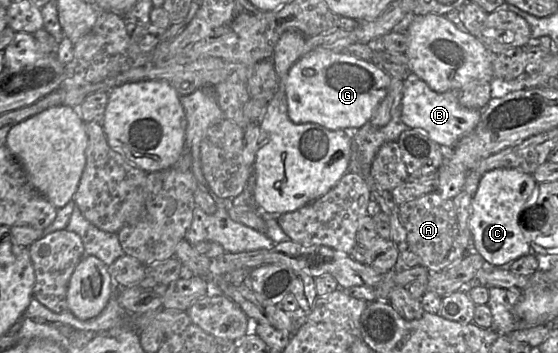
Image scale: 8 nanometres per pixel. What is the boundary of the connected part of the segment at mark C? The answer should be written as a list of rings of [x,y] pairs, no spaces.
[[[497,168],[485,172],[481,178],[476,193],[472,197],[469,228],[473,239],[473,251],[479,253],[486,263],[497,268],[508,268],[509,264],[518,258],[531,253],[531,246],[527,240],[526,230],[519,218],[524,204],[533,199],[538,183],[532,174],[512,168]]]

